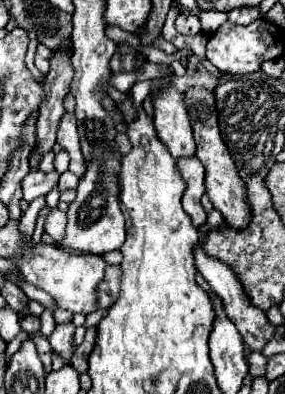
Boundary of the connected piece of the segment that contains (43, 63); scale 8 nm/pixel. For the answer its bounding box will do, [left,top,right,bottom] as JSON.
[35,44,51,74]

